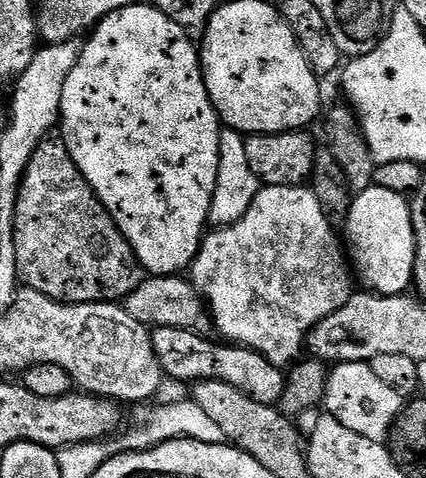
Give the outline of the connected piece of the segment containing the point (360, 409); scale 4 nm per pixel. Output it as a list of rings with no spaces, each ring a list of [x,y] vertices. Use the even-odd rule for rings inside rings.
[[[339,363],[334,366],[335,369],[331,374],[328,372],[327,390],[323,393],[322,408],[341,425],[347,427],[349,431],[357,431],[357,435],[361,435],[370,441],[380,443],[386,442],[391,435],[391,425],[395,422],[395,417],[403,410],[404,398],[399,398],[400,390],[394,384],[383,384],[383,382],[375,377],[373,371],[367,363]]]

